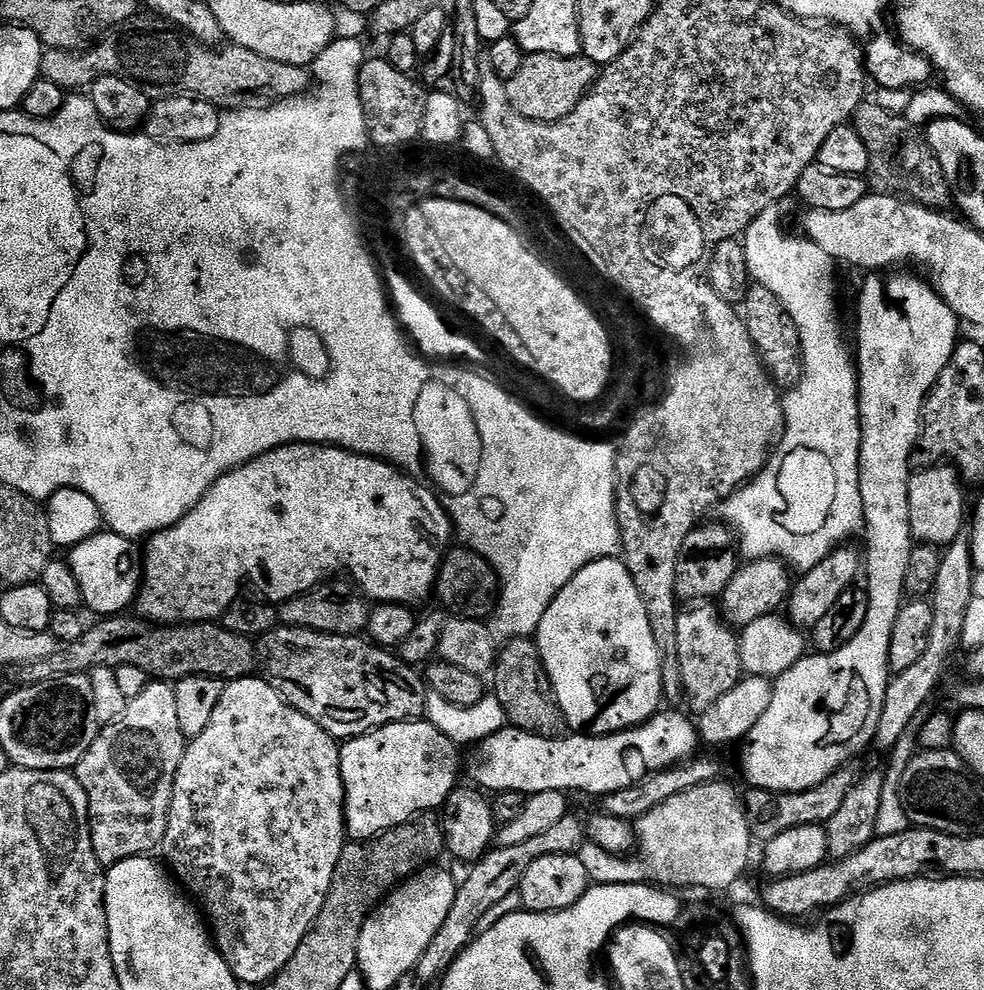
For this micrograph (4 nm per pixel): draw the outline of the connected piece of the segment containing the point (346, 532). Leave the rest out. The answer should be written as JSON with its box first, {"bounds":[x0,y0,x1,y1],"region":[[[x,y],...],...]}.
{"bounds":[134,444,454,626],"region":[[[284,444],[281,448],[270,450],[246,462],[241,468],[230,470],[225,476],[218,478],[218,482],[214,482],[214,486],[210,486],[204,497],[174,526],[161,532],[153,532],[147,537],[142,548],[142,579],[140,595],[137,596],[134,605],[135,611],[143,619],[160,626],[181,622],[185,624],[216,622],[223,617],[230,602],[238,598],[239,592],[236,591],[239,590],[240,583],[244,579],[248,579],[260,591],[257,593],[263,599],[269,602],[283,602],[301,596],[302,593],[315,588],[317,584],[327,581],[333,575],[332,567],[336,563],[344,564],[345,570],[352,572],[351,579],[369,601],[416,606],[419,600],[433,595],[436,575],[441,562],[444,561],[444,553],[450,547],[448,539],[453,539],[454,529],[452,519],[448,517],[448,512],[438,499],[437,493],[431,487],[423,488],[414,477],[408,475],[412,474],[397,468],[395,464],[389,464],[386,460],[375,460],[373,456],[360,456],[356,452],[348,452],[344,448],[326,444]]]}

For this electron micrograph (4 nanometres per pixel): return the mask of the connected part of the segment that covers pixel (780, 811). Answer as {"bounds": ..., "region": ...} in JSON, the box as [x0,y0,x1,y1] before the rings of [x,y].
{"bounds":[746,759,866,842],"region":[[[863,759],[847,760],[838,770],[834,770],[818,786],[801,792],[767,792],[761,788],[749,787],[746,792],[746,811],[748,822],[752,825],[752,834],[757,841],[767,842],[778,838],[782,830],[790,830],[790,826],[804,826],[810,824],[827,825],[834,814],[842,806],[846,794],[860,781],[866,771]]]}

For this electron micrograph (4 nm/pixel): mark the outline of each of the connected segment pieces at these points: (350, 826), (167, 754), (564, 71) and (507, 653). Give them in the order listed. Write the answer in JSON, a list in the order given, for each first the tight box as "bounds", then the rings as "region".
[{"bounds":[340,718,460,842],"region":[[[427,718],[403,720],[381,728],[353,736],[340,744],[340,769],[344,783],[344,822],[346,832],[353,841],[363,842],[380,836],[394,826],[402,826],[421,814],[443,809],[446,798],[458,787],[460,776],[460,752],[458,745],[446,738],[442,730],[435,728]]]},{"bounds":[74,682,186,866],"region":[[[150,682],[122,710],[122,718],[103,725],[90,750],[74,769],[77,782],[86,790],[88,825],[92,828],[94,854],[101,866],[111,866],[126,858],[152,854],[163,845],[168,825],[168,807],[172,801],[174,778],[184,757],[186,741],[174,703],[174,687],[168,682]]]},{"bounds":[506,54,597,124],"region":[[[528,54],[514,78],[506,81],[506,98],[510,98],[510,106],[514,106],[522,118],[530,118],[539,124],[553,124],[576,109],[578,102],[582,102],[582,98],[596,85],[597,75],[597,64],[583,54],[574,58]]]},{"bounds":[490,636,569,738],"region":[[[519,636],[507,641],[499,649],[490,684],[491,687],[492,684],[496,687],[493,688],[494,694],[498,702],[502,702],[502,710],[511,727],[520,728],[535,736],[553,738],[559,738],[569,731],[566,718],[562,714],[562,706],[554,694],[554,686],[540,661],[540,651],[535,639]]]}]

